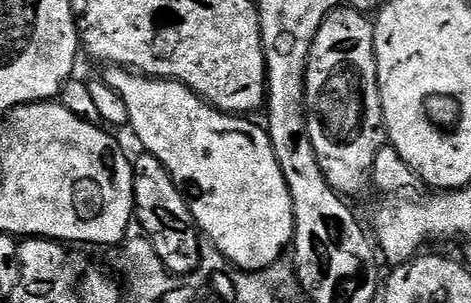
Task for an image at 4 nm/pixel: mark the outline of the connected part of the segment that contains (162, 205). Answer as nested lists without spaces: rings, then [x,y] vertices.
[[[140,152],[132,163],[133,200],[135,202],[135,221],[142,229],[143,237],[154,248],[160,262],[172,274],[195,274],[202,265],[200,242],[202,235],[194,216],[184,199],[184,193],[174,184],[170,172],[154,155]]]

